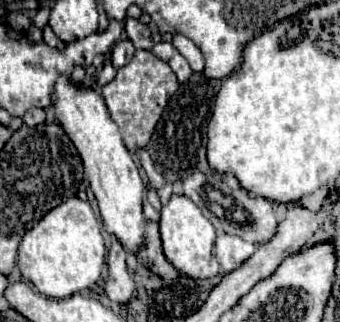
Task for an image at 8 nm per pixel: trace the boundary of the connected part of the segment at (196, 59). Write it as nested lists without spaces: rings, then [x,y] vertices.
[[[173,35],[173,45],[189,61],[193,71],[197,71],[197,73],[203,71],[203,55],[201,55],[199,47],[191,39],[187,39],[185,35]]]

